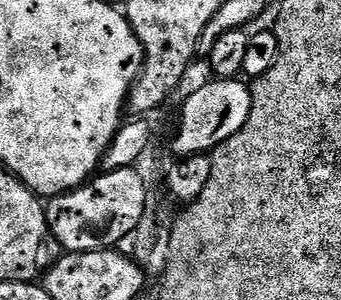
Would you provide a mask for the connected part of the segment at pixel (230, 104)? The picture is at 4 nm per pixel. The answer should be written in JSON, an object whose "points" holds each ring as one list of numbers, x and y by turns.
{"points":[[215,78,212,84,203,84,183,104,179,129,175,132,175,156,202,156,210,153,221,142,233,138,245,126,251,109,251,90,239,78]]}

